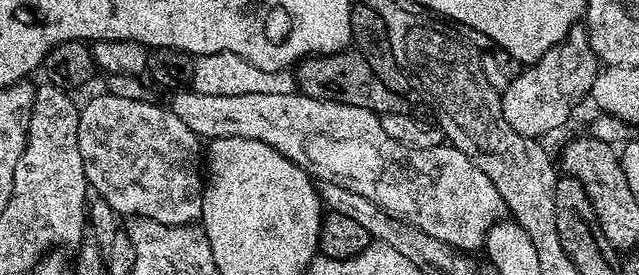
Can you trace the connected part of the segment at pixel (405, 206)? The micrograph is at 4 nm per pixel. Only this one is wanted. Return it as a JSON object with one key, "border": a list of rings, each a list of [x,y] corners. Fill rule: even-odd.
{"border":[[[177,89],[172,92],[172,95],[173,100],[168,100],[167,103],[169,110],[175,113],[175,117],[179,117],[179,121],[183,121],[183,125],[187,125],[187,129],[191,129],[191,133],[197,135],[198,140],[250,139],[251,141],[263,141],[263,145],[271,145],[271,149],[275,149],[284,159],[290,159],[295,165],[304,167],[310,176],[316,177],[321,183],[343,185],[343,189],[351,189],[355,193],[361,194],[362,197],[367,197],[367,201],[375,201],[375,205],[379,205],[379,209],[415,225],[415,229],[423,229],[423,233],[429,234],[430,237],[439,237],[439,241],[443,241],[449,247],[456,247],[458,252],[466,253],[465,251],[477,250],[480,252],[485,246],[485,236],[488,231],[506,214],[507,208],[503,197],[499,197],[499,189],[495,189],[495,185],[491,185],[491,177],[487,177],[487,173],[483,173],[483,169],[479,169],[479,165],[475,165],[475,161],[471,161],[471,157],[467,157],[467,153],[463,153],[458,147],[452,145],[428,147],[427,149],[405,147],[399,141],[395,141],[395,137],[387,134],[387,129],[383,129],[381,124],[381,116],[376,115],[374,111],[368,111],[355,105],[343,105],[339,101],[316,99],[310,95],[303,95],[298,90],[291,93],[239,93],[239,97],[211,97],[211,93]]]}

